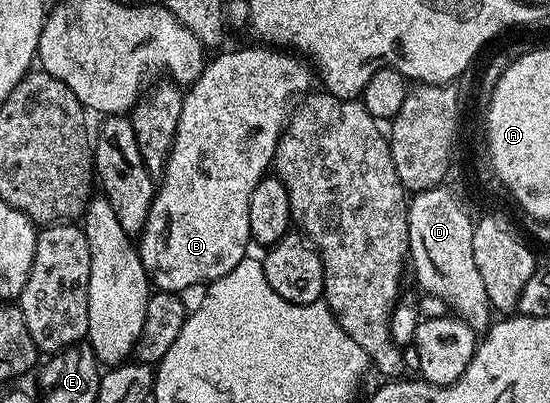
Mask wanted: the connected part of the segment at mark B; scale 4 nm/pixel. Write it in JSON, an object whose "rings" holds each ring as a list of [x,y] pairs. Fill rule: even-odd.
{"rings":[[[264,44],[256,45],[260,46],[254,47],[253,50],[228,50],[225,54],[218,55],[213,62],[211,59],[205,65],[204,71],[196,77],[195,82],[187,87],[184,94],[182,116],[178,120],[178,132],[174,136],[174,144],[164,169],[164,176],[159,185],[157,185],[156,194],[152,197],[152,206],[148,210],[144,229],[138,235],[138,249],[140,251],[140,259],[144,265],[144,271],[148,273],[151,285],[157,291],[185,292],[184,290],[198,285],[199,282],[207,284],[218,280],[222,276],[226,276],[226,272],[238,268],[238,264],[249,253],[248,246],[250,247],[252,242],[252,233],[250,232],[250,196],[254,196],[254,188],[269,173],[270,167],[273,165],[276,146],[280,142],[280,135],[284,133],[284,127],[290,117],[290,107],[293,105],[292,97],[299,90],[304,90],[303,92],[311,91],[313,89],[312,74],[314,78],[313,67],[303,57],[297,56],[284,48],[269,48]]]}

